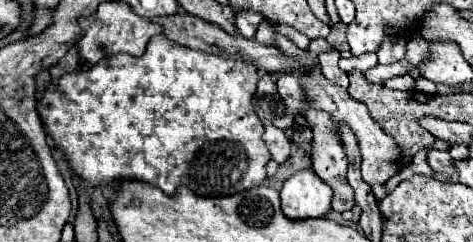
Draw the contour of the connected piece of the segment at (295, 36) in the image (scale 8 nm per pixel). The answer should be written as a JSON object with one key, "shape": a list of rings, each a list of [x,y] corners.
{"shape":[[[273,25],[273,29],[275,29],[277,33],[289,37],[289,39],[299,47],[299,49],[307,49],[307,45],[309,45],[309,37],[303,35],[301,31],[295,31],[295,29],[289,27],[289,25]]]}

